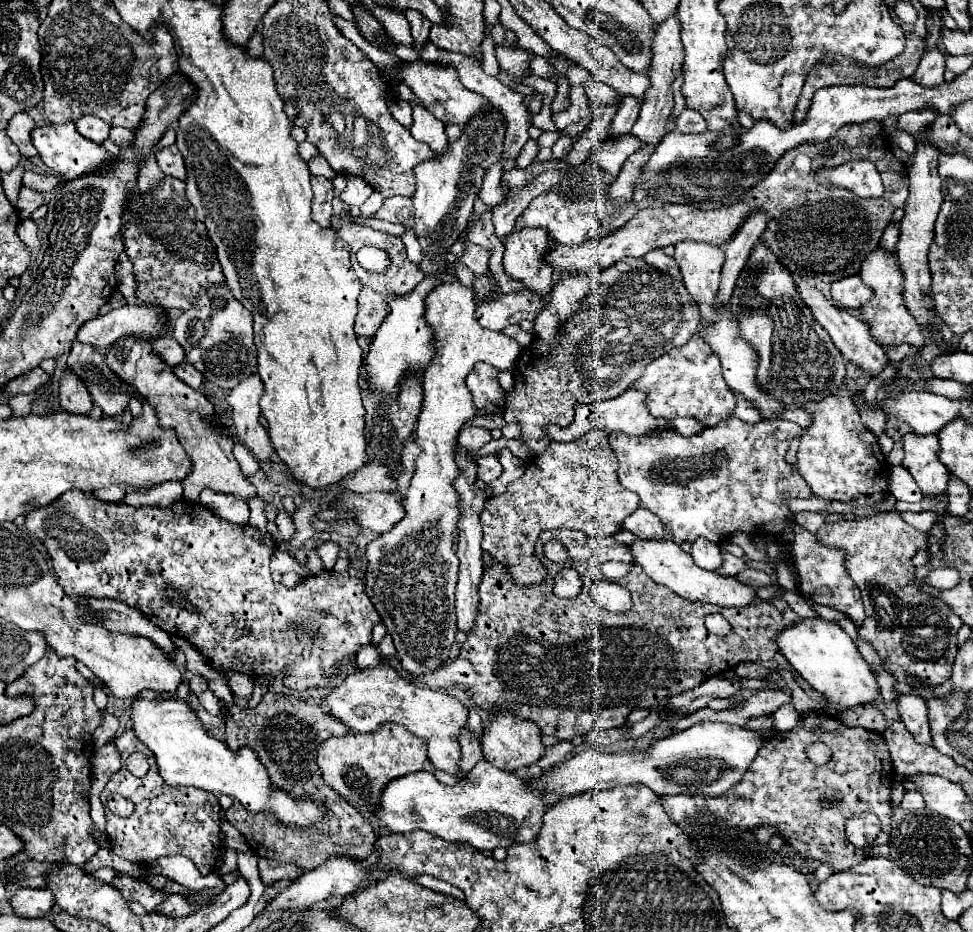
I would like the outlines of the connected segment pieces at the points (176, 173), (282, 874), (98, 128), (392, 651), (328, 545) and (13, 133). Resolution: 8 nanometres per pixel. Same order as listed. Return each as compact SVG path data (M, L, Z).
M170 145L170 147L164 147L156 153L156 161L160 165L160 169L170 175L170 177L176 177L176 179L186 179L186 169L184 169L184 159L178 151L176 145Z
M260 859L258 869L264 885L272 885L274 881L280 881L280 879L296 881L304 873L304 869L300 869L294 863L282 863L282 861L270 861L270 859Z
M92 115L80 117L76 121L76 129L80 131L80 135L84 135L86 139L92 139L94 143L102 143L104 139L108 139L108 131L110 131L110 127L104 121Z
M388 633L384 635L384 639L382 639L380 645L378 645L378 653L384 655L384 657L396 657L396 647L394 647L392 637L390 637Z
M326 541L326 543L320 543L316 547L316 553L320 555L320 559L324 561L324 569L332 569L334 563L336 563L336 557L338 557L338 551L340 551L340 545L334 543L334 541Z
M16 113L12 119L8 119L8 125L6 125L6 135L18 145L24 159L38 157L34 145L30 143L30 131L34 127L36 125L28 113Z

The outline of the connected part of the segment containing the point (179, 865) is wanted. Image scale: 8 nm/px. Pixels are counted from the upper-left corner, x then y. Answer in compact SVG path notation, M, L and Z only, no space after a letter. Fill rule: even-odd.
M180 855L162 857L160 861L154 861L150 865L150 873L166 875L194 893L204 891L204 889L214 889L214 887L218 887L218 889L226 887L226 883L222 881L222 877L218 873L210 873L204 877L198 873L198 869L186 857L180 857Z

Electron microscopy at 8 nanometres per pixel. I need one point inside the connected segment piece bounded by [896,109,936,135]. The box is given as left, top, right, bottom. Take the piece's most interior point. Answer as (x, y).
(910, 122)

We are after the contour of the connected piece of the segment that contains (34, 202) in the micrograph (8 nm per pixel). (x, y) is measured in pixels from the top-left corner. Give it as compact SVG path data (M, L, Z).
M22 187L16 209L18 209L18 213L20 213L22 219L28 219L30 213L32 213L34 209L38 209L42 203L44 203L44 199L42 199L42 195L40 195L38 191L32 191L32 189L28 189L28 187Z

